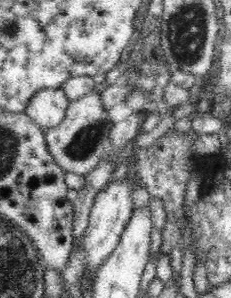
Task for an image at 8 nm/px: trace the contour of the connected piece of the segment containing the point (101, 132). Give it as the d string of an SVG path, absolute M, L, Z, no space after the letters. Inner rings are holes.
M90 91L78 100L69 101L65 111L65 118L57 128L44 130L46 146L50 149L50 155L64 172L75 172L87 175L99 165L103 158L104 145L110 143L113 137L113 125L108 118L107 108L100 101L100 93Z

